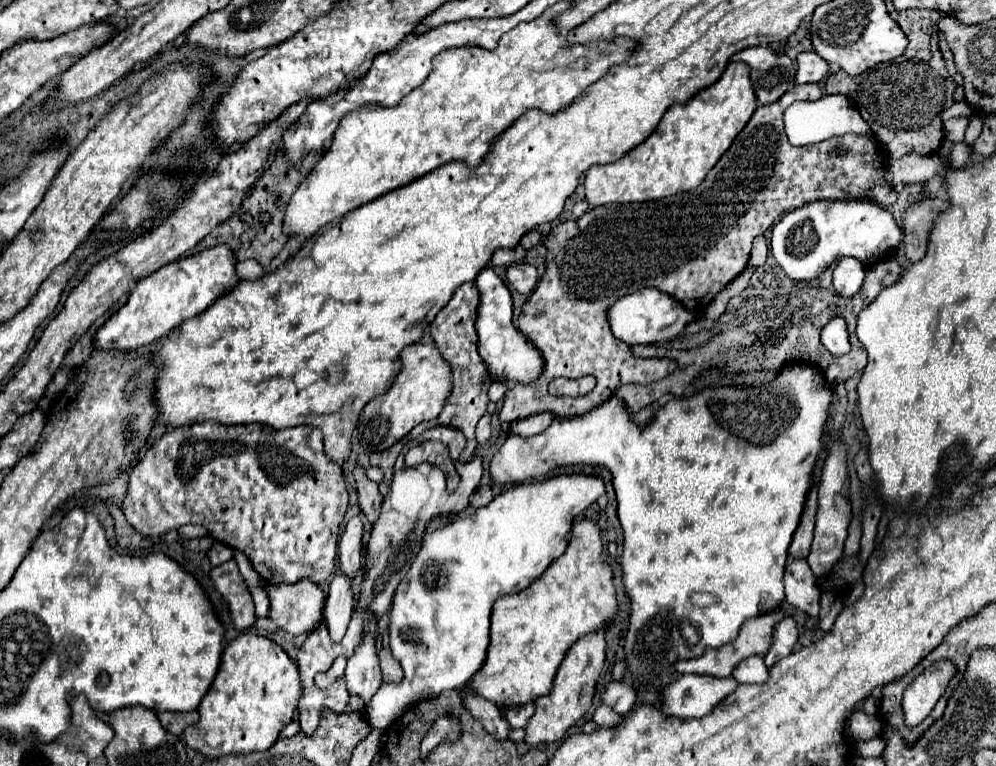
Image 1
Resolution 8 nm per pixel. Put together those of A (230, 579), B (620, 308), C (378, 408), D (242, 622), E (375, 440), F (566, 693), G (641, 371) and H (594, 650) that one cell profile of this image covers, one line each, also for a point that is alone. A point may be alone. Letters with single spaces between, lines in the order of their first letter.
A D
B
C E
F H
G

